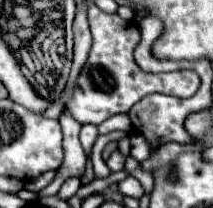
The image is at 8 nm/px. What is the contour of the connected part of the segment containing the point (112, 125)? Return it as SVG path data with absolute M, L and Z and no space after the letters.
M127 113L118 114L110 117L97 127L98 127L98 133L100 135L108 134L113 131L130 132L131 120Z

